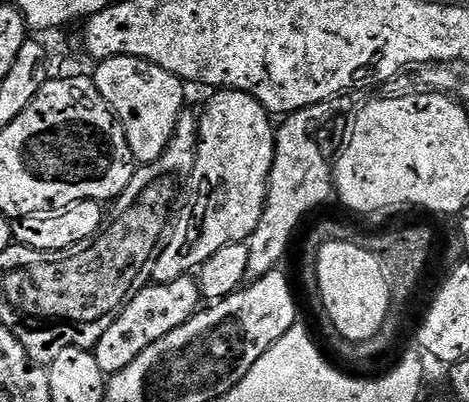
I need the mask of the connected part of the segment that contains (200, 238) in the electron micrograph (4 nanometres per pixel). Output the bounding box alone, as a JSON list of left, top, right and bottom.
[152,88,277,282]

